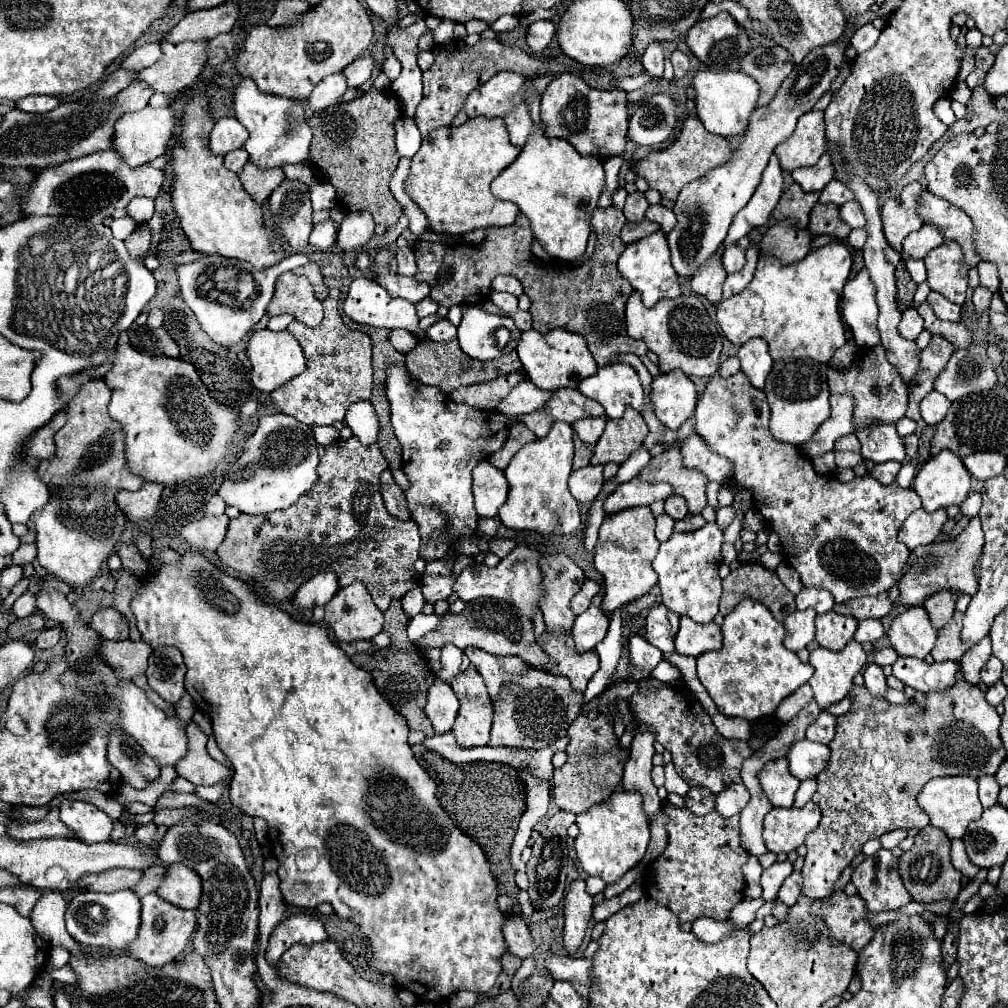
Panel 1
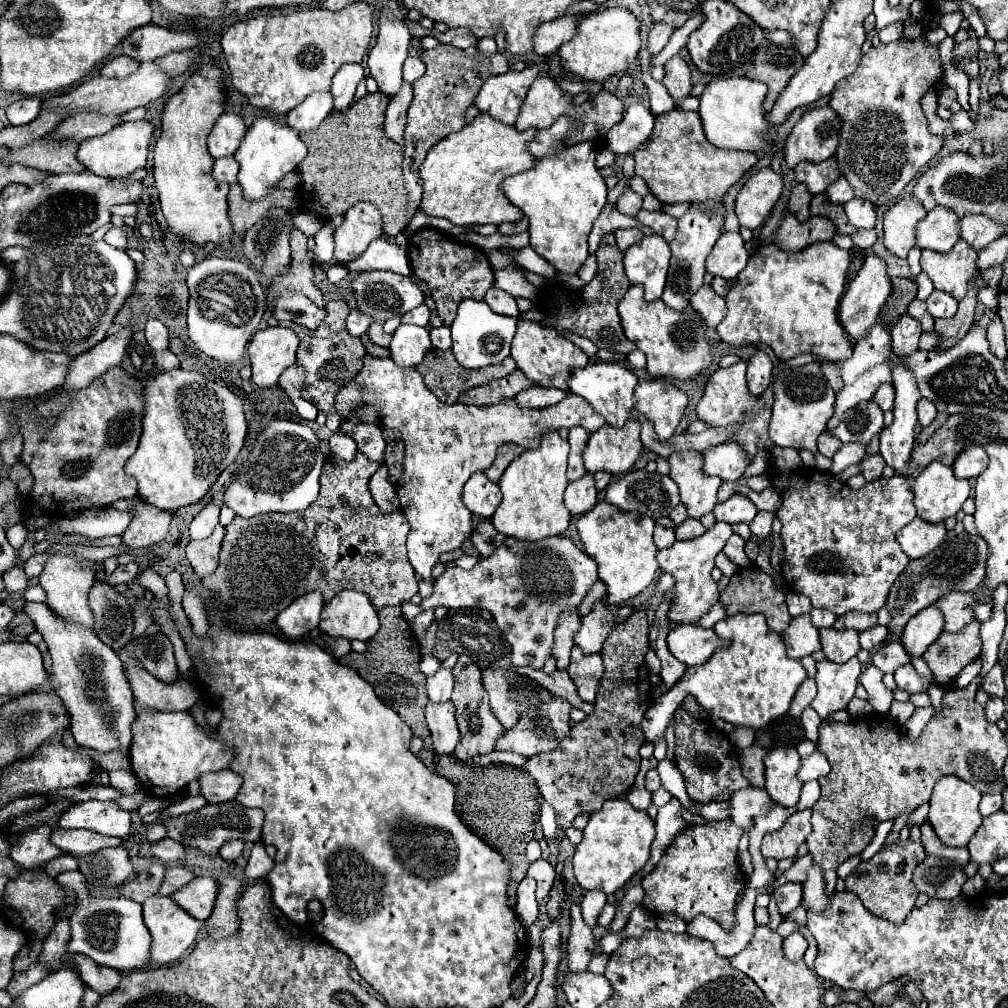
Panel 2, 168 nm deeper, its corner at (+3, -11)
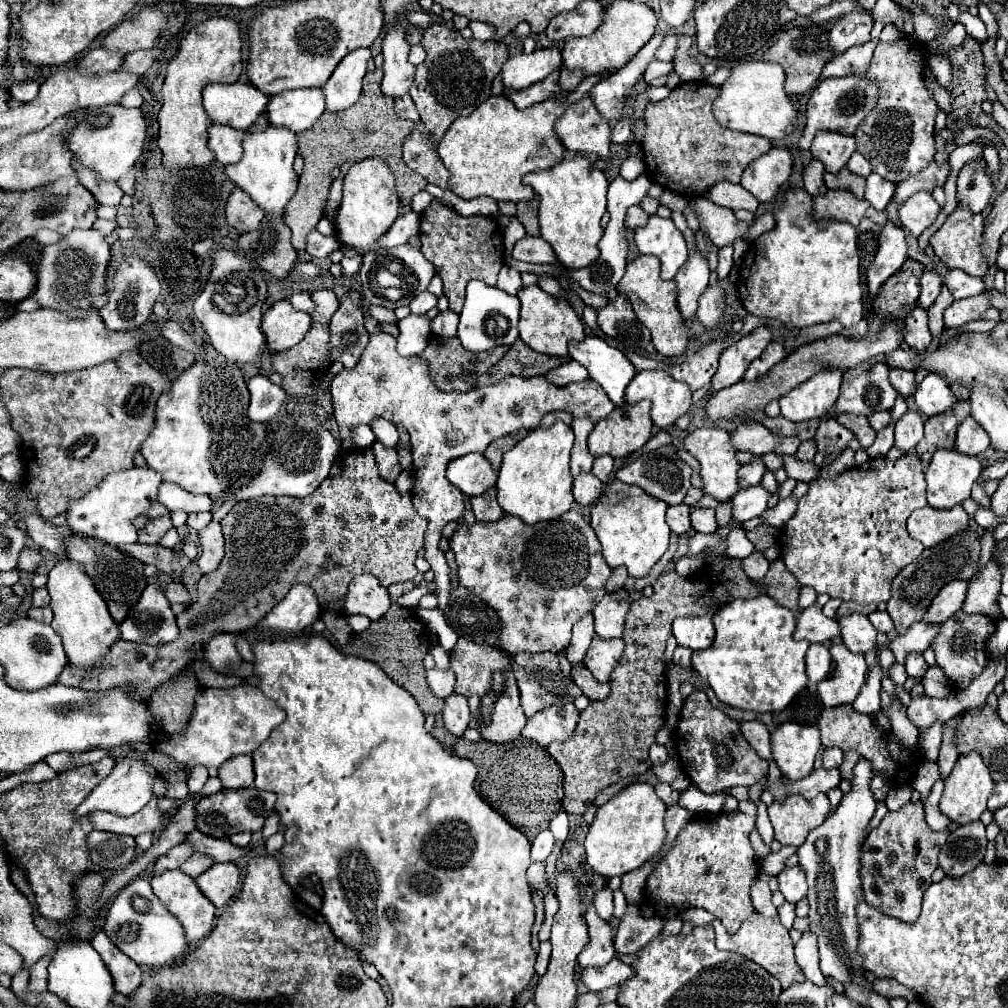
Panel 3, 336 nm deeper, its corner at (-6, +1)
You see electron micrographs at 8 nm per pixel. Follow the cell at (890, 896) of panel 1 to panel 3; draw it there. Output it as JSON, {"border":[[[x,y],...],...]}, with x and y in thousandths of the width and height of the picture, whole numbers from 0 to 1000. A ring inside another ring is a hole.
{"border":[[[900,796],[890,806],[880,806],[874,817],[864,823],[854,843],[854,873],[858,893],[874,901],[880,909],[896,915],[908,915],[914,905],[914,893],[930,861],[930,849],[941,825],[926,825],[916,810],[914,796]]]}

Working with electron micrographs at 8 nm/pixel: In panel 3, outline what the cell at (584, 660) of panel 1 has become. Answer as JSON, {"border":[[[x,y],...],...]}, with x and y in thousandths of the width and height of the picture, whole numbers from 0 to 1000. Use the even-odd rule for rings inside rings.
{"border":[[[588,631],[578,659],[592,677],[604,677],[604,669],[612,661],[612,657],[618,649],[618,641],[620,639],[616,633],[598,635],[594,631]]]}

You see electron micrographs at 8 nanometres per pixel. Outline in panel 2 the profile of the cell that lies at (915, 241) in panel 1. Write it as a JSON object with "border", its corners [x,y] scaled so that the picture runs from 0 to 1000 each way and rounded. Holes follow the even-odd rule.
{"border":[[[927,206],[919,212],[919,216],[911,222],[909,230],[909,244],[915,248],[927,248],[927,250],[940,250],[950,236],[952,236],[952,214],[948,210],[940,210],[940,206]]]}

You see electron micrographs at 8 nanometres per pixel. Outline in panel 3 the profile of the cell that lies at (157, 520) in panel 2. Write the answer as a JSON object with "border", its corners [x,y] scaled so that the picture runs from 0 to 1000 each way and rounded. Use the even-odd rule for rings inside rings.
{"border":[[[164,510],[164,512],[160,512],[160,514],[154,514],[154,516],[146,516],[144,524],[138,526],[138,538],[140,538],[140,540],[156,540],[158,534],[160,534],[168,524],[172,524],[168,510]]]}

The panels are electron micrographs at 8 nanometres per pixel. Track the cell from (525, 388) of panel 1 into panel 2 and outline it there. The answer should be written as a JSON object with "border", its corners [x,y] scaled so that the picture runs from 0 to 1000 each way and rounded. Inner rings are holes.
{"border":[[[528,383],[520,389],[516,389],[512,393],[514,401],[516,403],[522,403],[522,405],[542,405],[542,403],[548,403],[556,397],[560,397],[563,393],[563,389],[560,387],[554,387],[554,385],[538,385],[538,383]]]}

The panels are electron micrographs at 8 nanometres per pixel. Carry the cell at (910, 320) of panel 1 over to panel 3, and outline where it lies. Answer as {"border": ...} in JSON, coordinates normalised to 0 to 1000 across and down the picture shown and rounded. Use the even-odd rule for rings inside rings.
{"border":[[[910,304],[906,306],[906,310],[896,317],[896,331],[898,331],[898,339],[904,343],[904,345],[922,345],[924,341],[924,329],[922,329],[922,323],[920,323],[920,310]]]}

